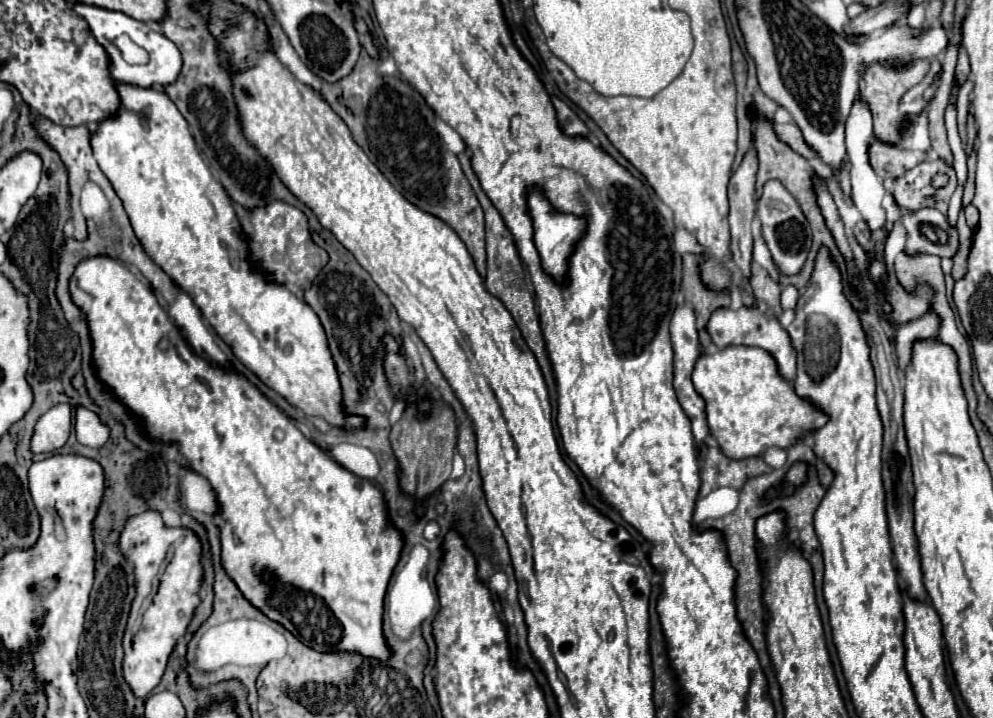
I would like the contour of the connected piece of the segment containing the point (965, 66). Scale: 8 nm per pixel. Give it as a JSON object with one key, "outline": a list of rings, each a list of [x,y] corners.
{"outline":[[[963,47],[959,49],[959,61],[957,61],[955,77],[957,77],[959,85],[969,77],[969,59],[967,59],[967,53],[965,53],[965,49],[963,49]]]}

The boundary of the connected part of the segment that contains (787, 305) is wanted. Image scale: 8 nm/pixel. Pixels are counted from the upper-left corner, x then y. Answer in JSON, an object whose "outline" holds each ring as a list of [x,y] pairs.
{"outline":[[[787,285],[781,293],[781,307],[783,309],[795,309],[797,307],[797,299],[799,299],[799,293],[793,285]]]}

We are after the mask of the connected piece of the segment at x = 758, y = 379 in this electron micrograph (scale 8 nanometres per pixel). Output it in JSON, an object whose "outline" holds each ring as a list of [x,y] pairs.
{"outline":[[[729,345],[713,355],[701,355],[695,363],[691,379],[695,391],[705,401],[709,431],[727,457],[747,459],[761,455],[769,447],[787,449],[797,441],[799,435],[811,433],[813,429],[817,429],[817,425],[825,425],[825,417],[821,417],[821,413],[813,413],[813,409],[809,409],[809,405],[805,405],[805,401],[801,401],[801,397],[793,393],[789,383],[777,373],[773,357],[769,357],[769,353],[765,353],[763,349]]]}

